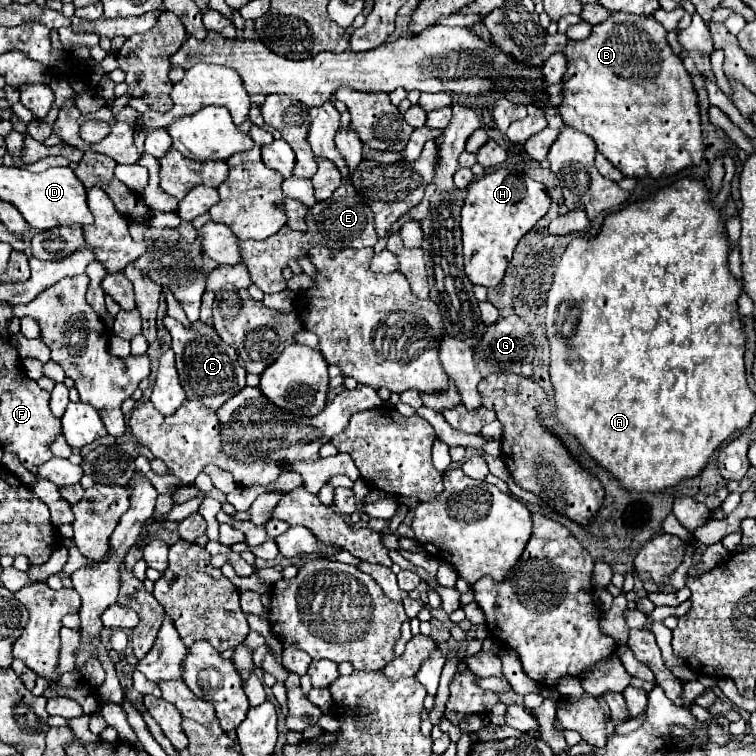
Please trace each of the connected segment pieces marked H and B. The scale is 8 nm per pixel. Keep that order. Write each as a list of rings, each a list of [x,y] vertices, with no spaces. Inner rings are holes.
[[[495,170],[475,180],[467,188],[465,206],[461,210],[463,258],[469,282],[485,288],[497,286],[503,280],[517,242],[535,226],[539,218],[545,216],[549,204],[551,198],[541,182],[517,176],[509,170]]]
[[[611,12],[611,16],[593,26],[591,30],[591,36],[585,38],[585,40],[569,40],[565,50],[563,50],[563,56],[567,58],[569,66],[567,66],[567,72],[563,76],[563,100],[559,104],[559,114],[563,118],[563,122],[571,128],[577,128],[579,132],[585,132],[589,134],[595,144],[597,144],[597,150],[607,158],[611,160],[611,164],[615,164],[615,168],[621,170],[623,176],[629,176],[629,178],[643,178],[643,176],[651,176],[651,178],[663,178],[663,176],[673,176],[677,174],[679,170],[687,168],[687,166],[693,166],[693,164],[699,164],[703,160],[703,142],[701,142],[701,126],[699,126],[699,106],[697,106],[697,92],[693,88],[693,82],[691,82],[691,76],[689,72],[685,70],[681,58],[677,54],[673,54],[669,42],[667,42],[667,30],[653,18],[653,16],[639,16],[639,14],[623,14],[623,12]]]

